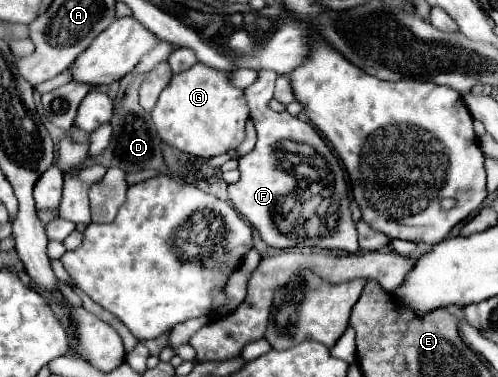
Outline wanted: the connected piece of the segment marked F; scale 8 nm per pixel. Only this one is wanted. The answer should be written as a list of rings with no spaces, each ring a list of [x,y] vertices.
[[[259,71],[259,79],[245,89],[257,129],[257,145],[239,159],[241,177],[229,185],[229,201],[259,231],[261,239],[275,249],[319,247],[357,253],[357,229],[349,209],[343,169],[309,121],[269,109],[275,79],[273,71]]]

